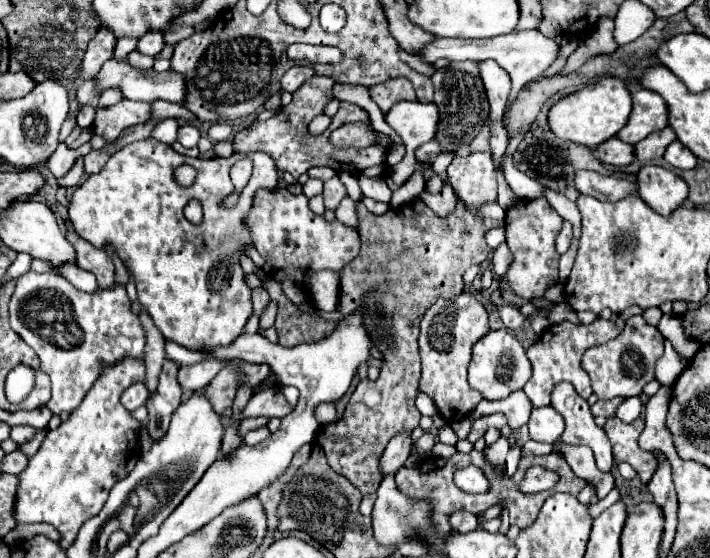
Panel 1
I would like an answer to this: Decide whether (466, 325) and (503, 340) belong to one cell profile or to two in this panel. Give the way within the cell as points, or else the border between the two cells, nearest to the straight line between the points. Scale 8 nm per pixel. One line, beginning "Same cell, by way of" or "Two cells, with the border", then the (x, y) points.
Two cells, with the border (483, 399), (480, 392), (469, 383), (468, 368), (472, 361), (473, 347), (476, 345), (476, 342), (480, 341), (491, 331)

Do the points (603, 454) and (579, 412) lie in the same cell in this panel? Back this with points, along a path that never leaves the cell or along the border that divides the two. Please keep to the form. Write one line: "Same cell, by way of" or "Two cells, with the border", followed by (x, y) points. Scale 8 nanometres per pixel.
Same cell, by way of (591, 433)

